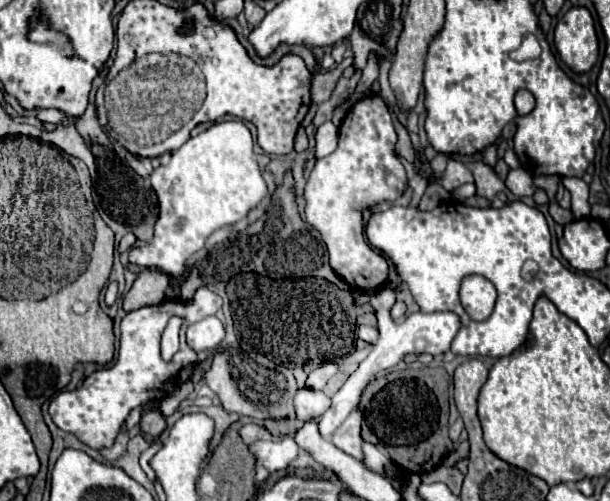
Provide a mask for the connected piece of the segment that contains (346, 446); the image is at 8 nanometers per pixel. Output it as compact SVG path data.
M354 410L344 424L332 434L332 444L336 448L340 448L342 452L354 456L356 460L364 460L364 452L362 452L362 438L360 438L360 412Z

